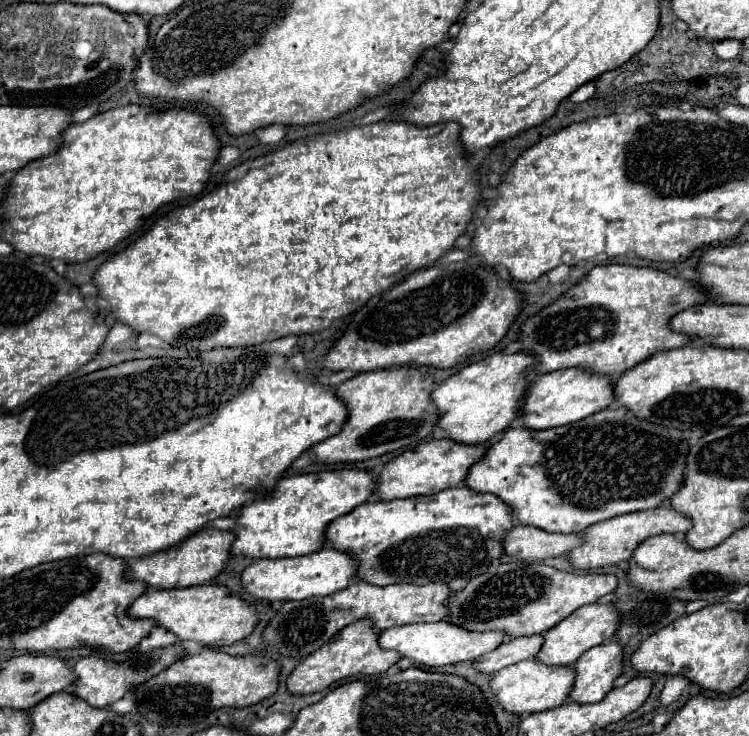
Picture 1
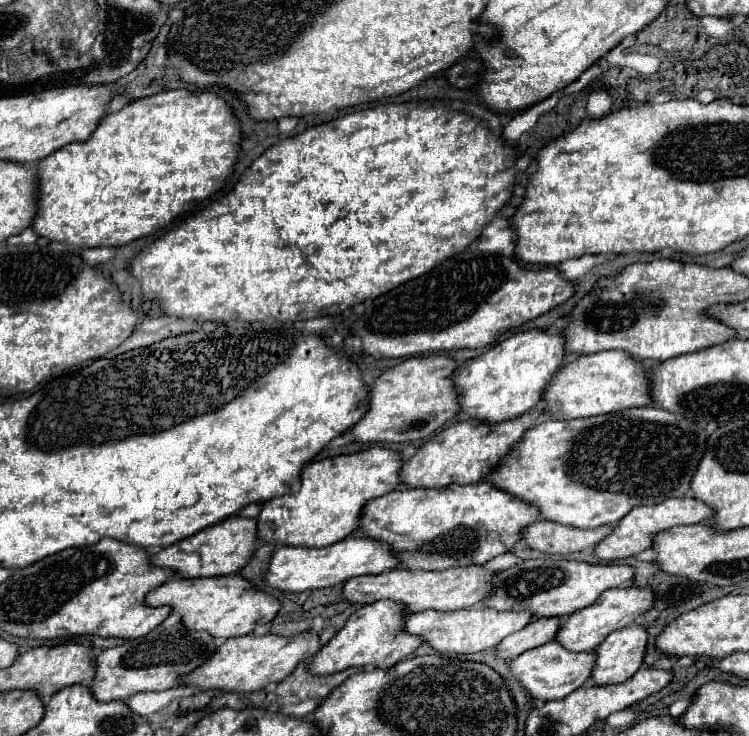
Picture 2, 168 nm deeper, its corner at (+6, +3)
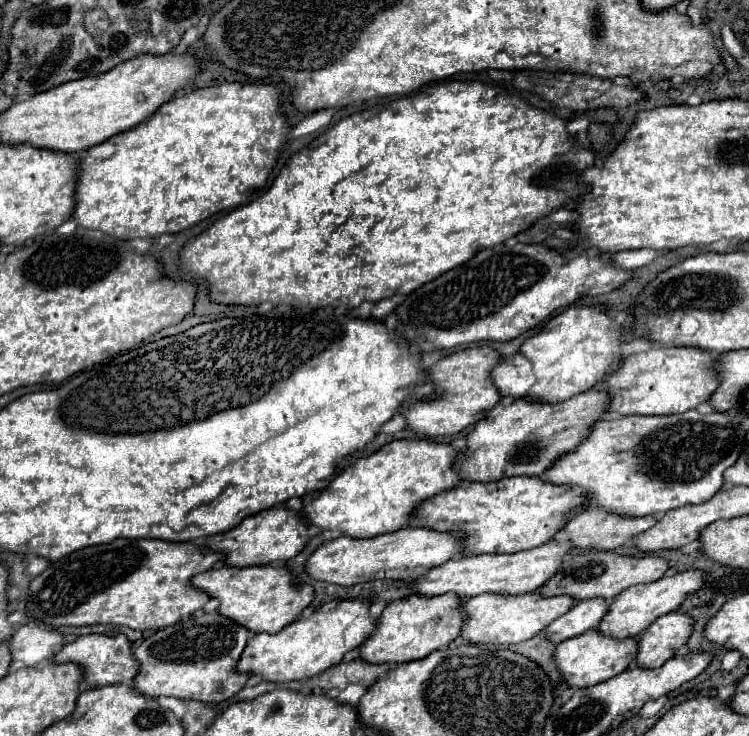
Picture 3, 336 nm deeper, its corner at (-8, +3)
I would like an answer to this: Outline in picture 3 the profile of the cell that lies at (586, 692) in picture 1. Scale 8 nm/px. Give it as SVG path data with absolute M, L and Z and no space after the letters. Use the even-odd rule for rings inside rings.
M676 610L662 618L658 618L640 640L636 666L644 668L660 668L666 660L670 660L678 648L682 648L694 628L694 618Z

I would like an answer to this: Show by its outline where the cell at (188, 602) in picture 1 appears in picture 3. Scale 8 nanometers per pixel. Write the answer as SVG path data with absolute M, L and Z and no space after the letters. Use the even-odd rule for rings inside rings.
M220 564L220 568L212 568L208 572L196 574L192 578L192 584L208 592L212 598L220 600L220 608L218 608L220 614L236 620L238 624L252 630L254 634L278 632L280 628L298 620L302 610L310 606L310 602L314 600L314 586L296 584L292 572L282 564L248 566L248 568L234 568L234 566Z

